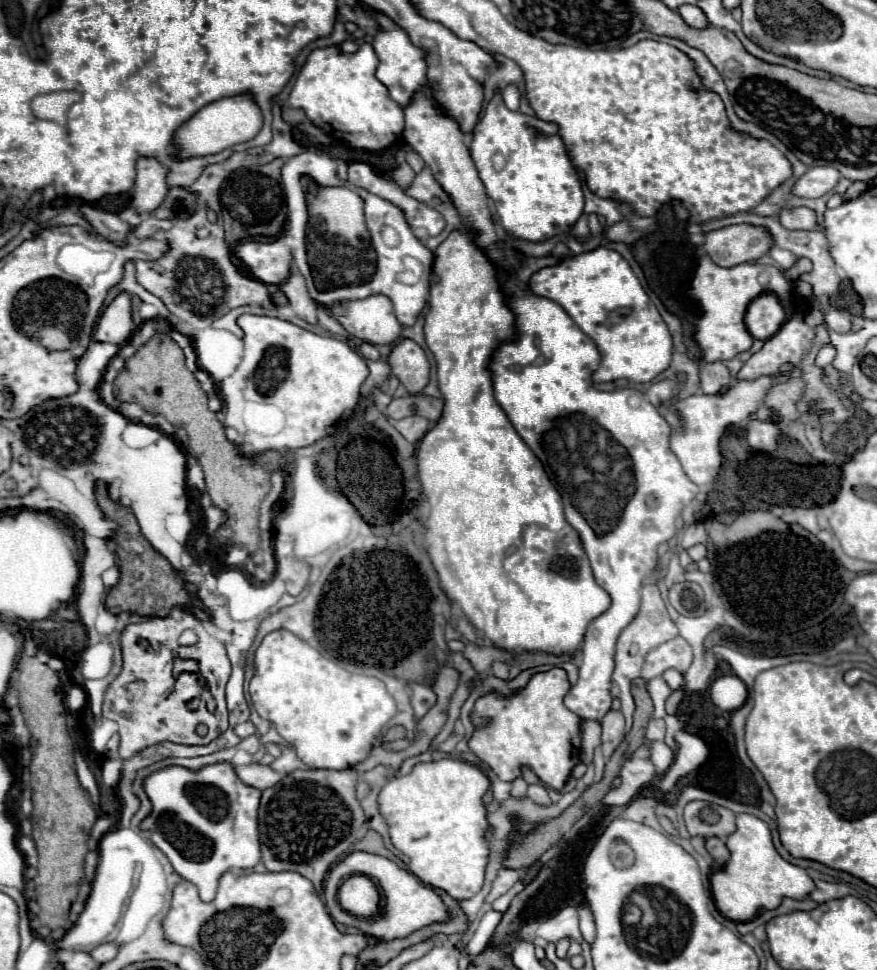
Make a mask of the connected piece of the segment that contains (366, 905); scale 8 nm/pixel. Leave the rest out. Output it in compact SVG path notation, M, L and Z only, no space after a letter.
M353 874L341 884L339 902L347 912L359 918L371 918L371 914L379 910L379 890L371 878Z

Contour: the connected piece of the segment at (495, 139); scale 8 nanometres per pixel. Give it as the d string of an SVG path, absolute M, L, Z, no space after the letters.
M495 96L489 102L481 122L473 130L471 156L479 170L479 176L487 188L487 194L493 198L497 206L501 226L507 234L513 234L521 240L537 242L565 232L583 212L583 192L579 176L567 158L563 140L557 130L559 128L555 124L547 124L535 116L525 116L521 112L509 110L501 96Z

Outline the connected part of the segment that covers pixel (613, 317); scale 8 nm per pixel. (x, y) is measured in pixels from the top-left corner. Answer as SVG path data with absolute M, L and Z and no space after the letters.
M599 246L555 266L545 266L529 278L529 290L563 306L573 322L597 344L601 364L593 374L593 382L619 378L651 382L669 366L673 350L669 328L619 252Z

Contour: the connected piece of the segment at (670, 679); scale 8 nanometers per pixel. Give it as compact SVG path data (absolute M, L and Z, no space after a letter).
M667 670L667 672L663 674L663 678L667 680L667 684L669 684L673 690L683 688L683 674L681 674L679 670Z

